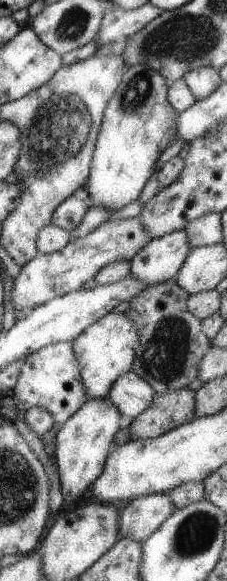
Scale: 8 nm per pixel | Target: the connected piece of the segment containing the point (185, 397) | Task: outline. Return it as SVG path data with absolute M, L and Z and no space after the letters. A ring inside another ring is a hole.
M190 388L168 391L154 396L150 407L131 421L132 440L155 438L195 418L195 392Z

